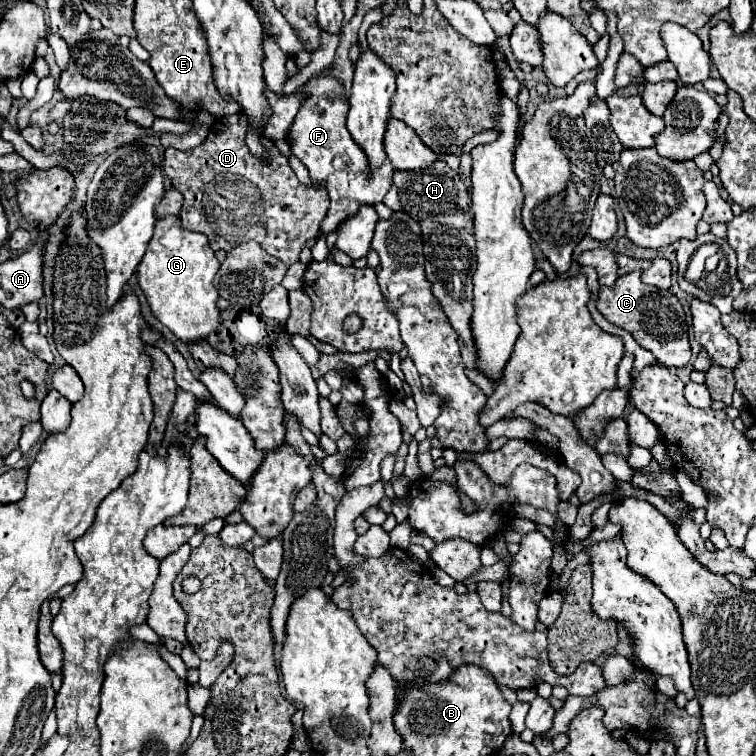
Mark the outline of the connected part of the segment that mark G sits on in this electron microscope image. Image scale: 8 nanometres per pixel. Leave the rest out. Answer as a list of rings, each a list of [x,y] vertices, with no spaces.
[[[178,217],[156,221],[154,237],[138,265],[138,281],[148,297],[152,313],[186,345],[206,339],[222,325],[218,309],[220,295],[214,287],[214,275],[218,269],[220,261],[208,245],[206,235],[182,229]]]

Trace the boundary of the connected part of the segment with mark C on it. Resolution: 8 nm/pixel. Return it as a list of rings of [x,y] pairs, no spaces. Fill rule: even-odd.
[[[634,271],[620,275],[612,287],[600,287],[600,297],[596,301],[596,307],[610,323],[630,331],[632,337],[658,359],[660,365],[666,367],[688,365],[692,349],[688,341],[686,311],[672,291],[646,285],[642,281],[642,273]]]

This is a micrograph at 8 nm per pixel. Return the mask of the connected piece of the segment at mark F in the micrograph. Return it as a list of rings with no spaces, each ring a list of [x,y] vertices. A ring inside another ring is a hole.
[[[334,75],[312,77],[312,79],[308,79],[306,85],[300,87],[300,91],[304,91],[308,97],[290,127],[288,143],[290,143],[292,153],[308,167],[310,179],[328,189],[330,209],[326,213],[326,219],[322,221],[322,233],[328,235],[346,217],[356,215],[360,211],[360,207],[376,205],[384,199],[384,195],[388,193],[388,189],[392,185],[394,167],[390,165],[390,161],[386,161],[382,165],[382,169],[378,169],[378,173],[370,175],[366,155],[352,141],[348,129],[346,129],[348,103],[344,99],[342,85]]]

